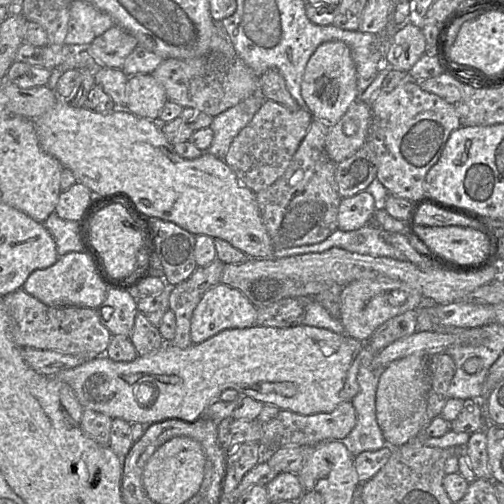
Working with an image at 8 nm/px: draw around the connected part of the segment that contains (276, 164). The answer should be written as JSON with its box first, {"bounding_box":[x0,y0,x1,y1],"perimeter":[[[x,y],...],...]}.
{"bounding_box":[223,99,312,194],"perimeter":[[[264,99],[250,122],[233,139],[223,160],[240,182],[256,194],[284,174],[312,119],[306,108],[290,110],[275,101]]]}

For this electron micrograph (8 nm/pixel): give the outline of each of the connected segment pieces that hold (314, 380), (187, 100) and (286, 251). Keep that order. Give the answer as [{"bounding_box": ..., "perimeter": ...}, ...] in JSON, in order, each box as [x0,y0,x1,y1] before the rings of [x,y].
[{"bounding_box":[54,324,363,426],"perimeter":[[[255,324],[249,328],[222,330],[206,341],[199,344],[192,344],[186,349],[180,349],[166,343],[159,350],[147,355],[138,356],[131,362],[117,362],[113,361],[105,354],[99,355],[88,359],[77,367],[63,370],[54,377],[66,382],[72,387],[76,393],[78,401],[84,409],[101,412],[112,419],[121,418],[130,424],[140,422],[148,426],[150,424],[172,418],[181,419],[187,422],[194,422],[205,414],[209,405],[215,400],[218,400],[225,389],[229,388],[238,391],[240,395],[249,396],[264,404],[273,404],[280,410],[288,410],[298,414],[310,415],[316,413],[329,413],[332,412],[339,404],[352,401],[352,398],[359,391],[357,374],[360,367],[360,352],[362,350],[362,346],[363,342],[358,341],[346,333],[337,334],[325,328],[312,327],[303,324],[287,328],[259,326]]]},{"bounding_box":[151,23,258,117],"perimeter":[[[215,23],[208,51],[189,59],[164,59],[151,73],[163,86],[169,101],[214,117],[258,91],[258,77],[235,51],[225,29]]]},{"bounding_box":[273,222,405,260],"perimeter":[[[370,222],[352,231],[336,229],[322,242],[279,249],[274,252],[273,257],[282,258],[308,253],[319,253],[336,247],[351,253],[405,260],[404,255],[398,249],[388,244],[382,238],[381,231],[382,229],[374,222]]]}]

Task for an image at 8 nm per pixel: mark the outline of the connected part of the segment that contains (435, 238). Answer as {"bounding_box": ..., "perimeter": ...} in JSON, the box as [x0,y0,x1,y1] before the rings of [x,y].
{"bounding_box":[414,222,488,264],"perimeter":[[[414,222],[418,234],[437,256],[465,264],[483,260],[488,252],[486,236],[469,226],[422,226]]]}

